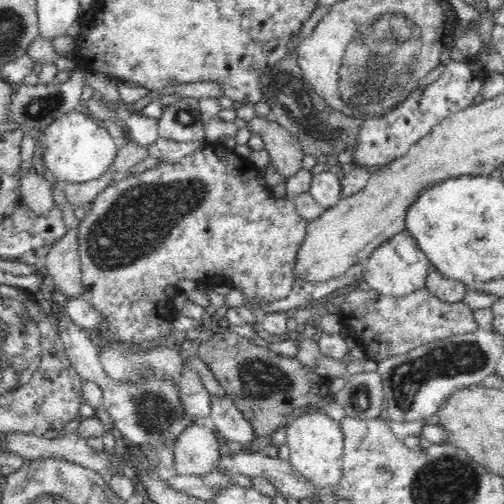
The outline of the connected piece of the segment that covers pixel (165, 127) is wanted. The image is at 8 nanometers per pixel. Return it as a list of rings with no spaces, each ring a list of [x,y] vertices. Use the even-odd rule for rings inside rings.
[[[185,101],[174,103],[158,119],[159,137],[178,142],[205,138],[205,126],[200,110]]]

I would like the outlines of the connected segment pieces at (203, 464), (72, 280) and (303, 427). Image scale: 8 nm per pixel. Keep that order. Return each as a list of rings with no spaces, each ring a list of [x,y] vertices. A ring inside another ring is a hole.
[[[209,421],[192,424],[174,444],[174,466],[180,476],[206,476],[218,472],[224,454]]]
[[[84,204],[75,210],[76,226],[70,228],[66,234],[59,238],[48,252],[42,262],[45,272],[52,277],[56,284],[57,292],[63,296],[80,297],[81,292],[81,258],[79,253],[78,234],[80,234],[80,224],[84,218],[92,212],[95,204]]]
[[[314,411],[290,419],[285,427],[289,459],[298,473],[320,487],[333,487],[341,477],[344,452],[344,431],[340,421],[333,420],[326,412]]]

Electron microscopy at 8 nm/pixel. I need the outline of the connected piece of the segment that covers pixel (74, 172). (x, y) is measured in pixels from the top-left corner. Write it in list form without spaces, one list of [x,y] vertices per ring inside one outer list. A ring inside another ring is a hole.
[[[83,108],[74,110],[50,124],[44,130],[40,142],[43,147],[42,166],[59,180],[61,186],[65,182],[80,184],[100,178],[102,174],[106,174],[119,152],[106,125],[90,116]]]

